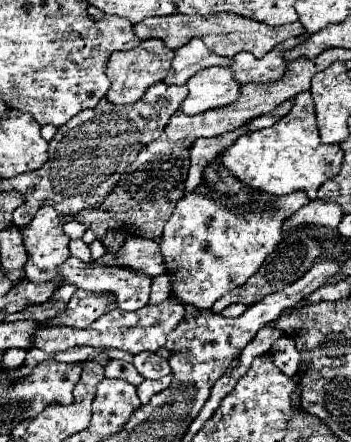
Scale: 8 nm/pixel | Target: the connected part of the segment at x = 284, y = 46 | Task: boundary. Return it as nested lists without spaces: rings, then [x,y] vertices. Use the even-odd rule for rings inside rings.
[[[288,38],[288,40],[280,42],[278,46],[274,46],[274,50],[270,50],[262,58],[256,58],[256,56],[244,54],[244,52],[236,54],[234,62],[230,64],[230,68],[234,70],[234,80],[240,84],[280,80],[288,66],[288,62],[284,60],[284,54],[288,50],[292,50],[298,42],[302,42],[302,38]]]

